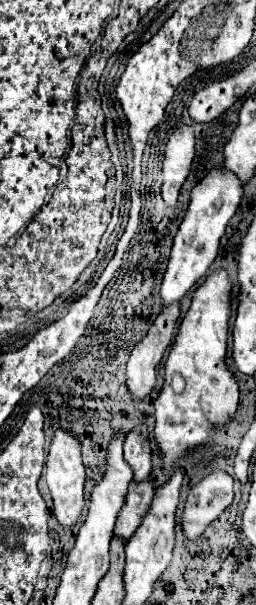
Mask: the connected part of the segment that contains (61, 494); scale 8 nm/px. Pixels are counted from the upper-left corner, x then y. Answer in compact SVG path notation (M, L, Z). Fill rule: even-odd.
M56 428L52 444L48 448L44 470L46 470L48 488L52 492L54 514L58 518L58 522L64 526L74 526L84 508L84 464L82 464L80 440L76 438L76 434L72 430Z

